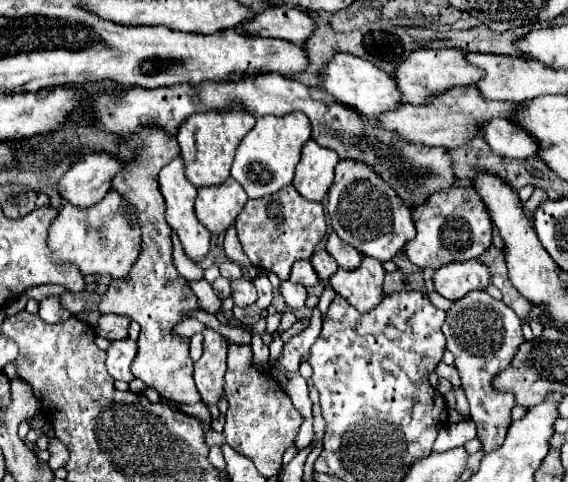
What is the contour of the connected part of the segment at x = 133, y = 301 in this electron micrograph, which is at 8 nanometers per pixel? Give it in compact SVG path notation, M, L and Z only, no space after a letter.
M141 131L141 135L127 135L121 141L119 147L119 159L125 163L125 169L115 175L113 179L113 189L119 191L125 201L135 205L137 213L137 223L141 227L141 255L137 263L131 267L129 275L123 281L111 281L107 291L101 297L99 311L101 313L117 313L117 315L129 315L133 321L141 325L141 335L139 335L139 353L135 361L131 363L131 373L141 379L147 387L155 387L161 397L173 399L177 403L199 403L199 391L193 381L193 361L189 357L189 339L173 335L173 327L183 319L183 313L197 309L197 297L193 291L187 287L187 281L177 273L173 261L171 261L171 227L165 221L165 201L157 185L157 173L161 167L165 167L171 159L179 157L179 143L175 139L169 139L163 131Z

